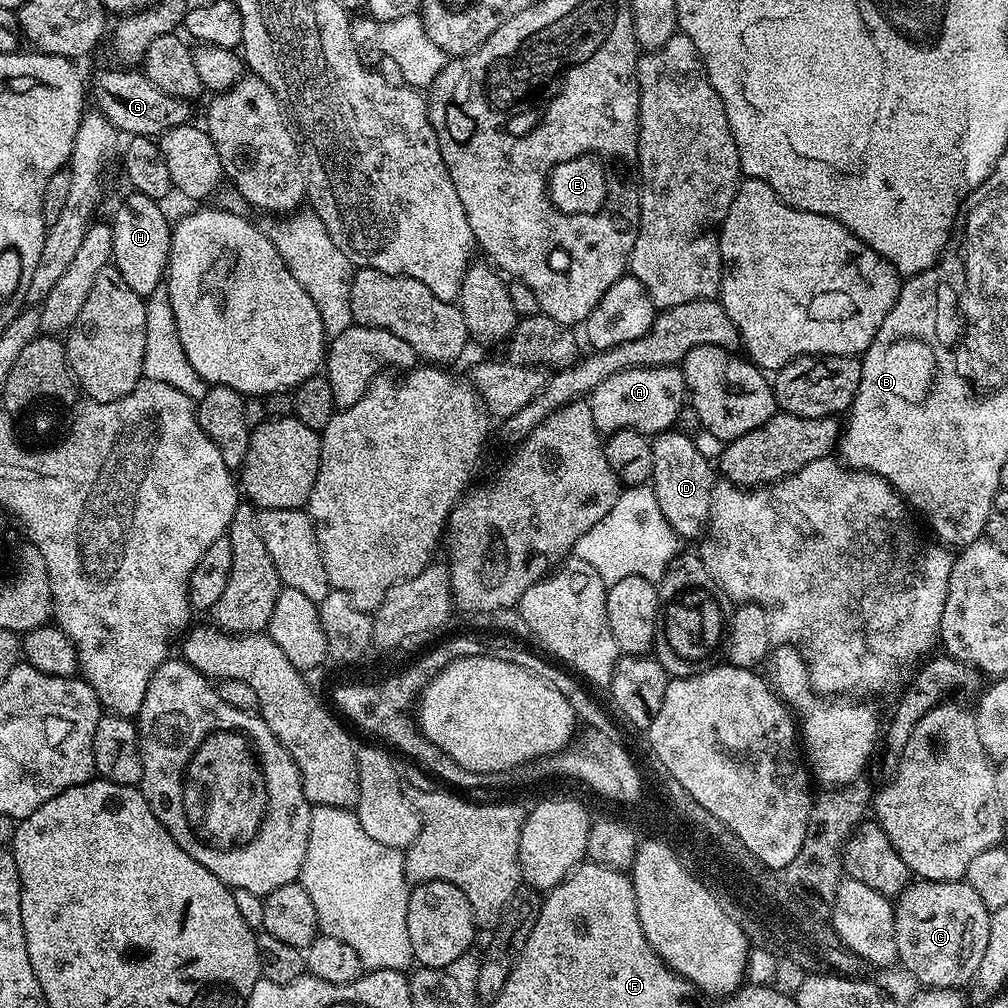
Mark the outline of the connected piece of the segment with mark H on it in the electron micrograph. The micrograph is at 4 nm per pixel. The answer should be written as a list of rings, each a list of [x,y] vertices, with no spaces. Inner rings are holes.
[[[129,191],[127,195],[110,218],[113,234],[111,263],[134,294],[147,298],[165,283],[173,225],[170,220],[168,224],[167,214],[160,209],[163,208],[161,201],[146,198],[141,192]]]

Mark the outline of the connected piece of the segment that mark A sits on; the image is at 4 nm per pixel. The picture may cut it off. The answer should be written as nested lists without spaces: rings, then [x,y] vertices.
[[[676,366],[631,368],[615,372],[606,378],[606,382],[598,382],[587,401],[590,414],[594,414],[594,426],[601,434],[629,428],[651,438],[657,432],[667,432],[675,425],[678,412],[686,403],[684,373]]]

